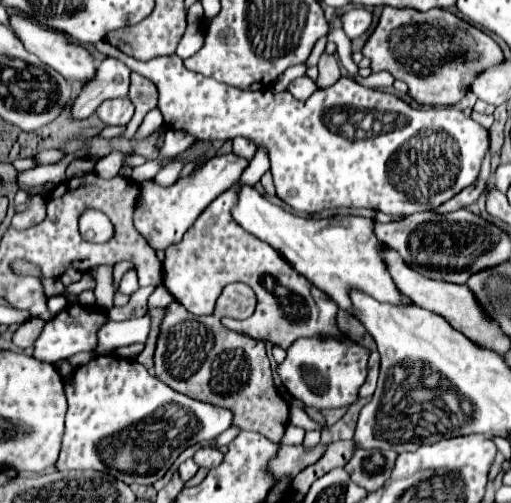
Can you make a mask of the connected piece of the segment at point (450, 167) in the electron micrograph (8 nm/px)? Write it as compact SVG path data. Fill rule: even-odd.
M107 41L95 43L95 47L103 51L107 57L117 57L119 61L125 61L127 67L131 67L131 71L141 73L159 87L159 109L169 129L185 129L203 141L227 141L241 135L257 141L259 145L267 145L277 197L299 213L313 215L337 207L369 207L391 215L401 213L407 217L417 211L437 209L439 205L449 201L453 195L457 195L461 189L469 187L477 179L481 159L489 147L487 129L475 123L471 117L465 117L459 109L455 107L441 107L441 111L413 109L403 99L385 91L367 89L355 83L355 79L351 77L341 77L335 85L327 89L317 89L307 101L297 101L293 95L289 95L289 91L277 95L271 91L249 93L219 83L215 79L209 79L205 75L193 73L183 65L183 59L179 55L159 57L143 63L127 57ZM367 113L371 113L373 125L375 123L385 125L385 121L381 121L385 117L405 123L401 123L401 127L377 133L373 137L369 131L365 137L365 133L357 129L357 123Z

